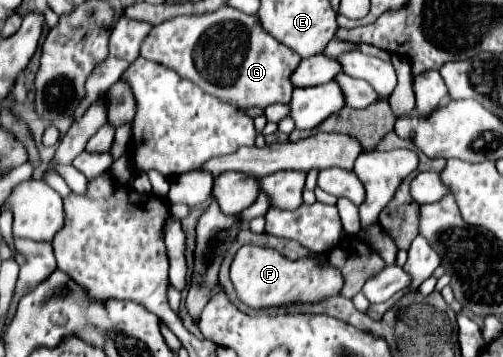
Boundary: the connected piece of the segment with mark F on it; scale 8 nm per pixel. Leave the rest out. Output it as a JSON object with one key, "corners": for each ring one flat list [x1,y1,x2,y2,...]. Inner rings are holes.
{"corners":[[244,245,232,261,230,279,238,293,238,299,252,309,284,307,292,303,320,303,328,297,340,295,344,285,342,273,330,265,324,255,314,255,306,259,288,261,274,249,262,249,256,245],[314,287,314,289,312,289]]}

